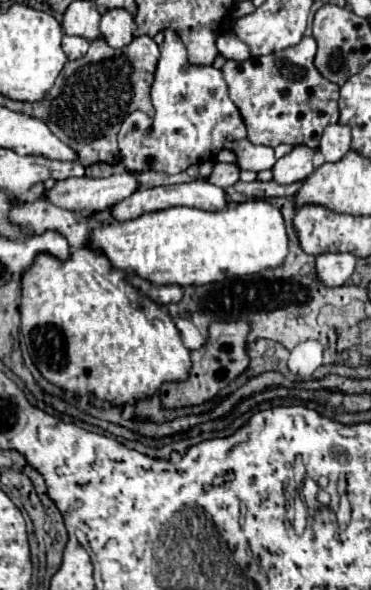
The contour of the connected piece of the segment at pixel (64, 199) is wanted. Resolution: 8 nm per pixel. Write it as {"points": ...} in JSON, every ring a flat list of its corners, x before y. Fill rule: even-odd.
{"points":[[119,171,107,179,91,179,91,177,69,177,57,181,43,197,67,211,79,213,95,213,103,209,111,209,121,199,129,197,137,191,135,173]]}

